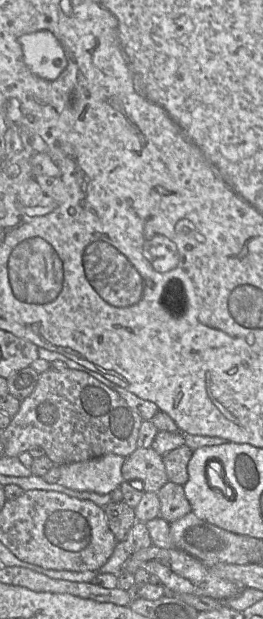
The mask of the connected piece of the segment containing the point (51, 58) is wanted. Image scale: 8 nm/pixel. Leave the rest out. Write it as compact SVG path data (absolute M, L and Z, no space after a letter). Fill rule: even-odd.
M44 35L31 36L31 42L21 47L26 66L39 78L54 80L64 69L63 48L56 38Z

